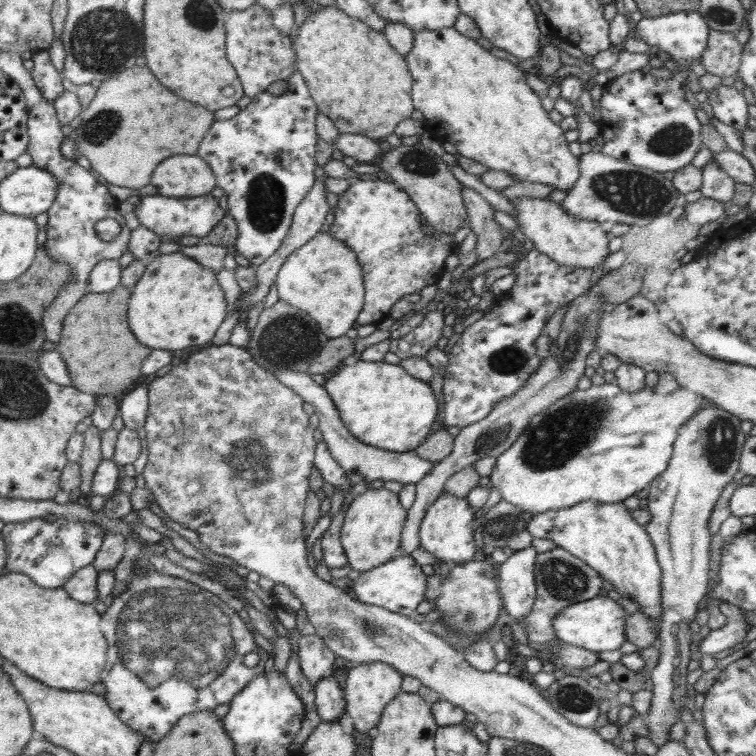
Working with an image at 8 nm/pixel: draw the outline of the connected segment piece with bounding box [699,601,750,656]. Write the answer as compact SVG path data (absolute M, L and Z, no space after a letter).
M721 601L718 607L728 622L722 628L711 630L702 640L699 647L702 655L713 656L724 650L732 651L734 646L745 640L750 629L748 623L744 621L744 610L724 601Z

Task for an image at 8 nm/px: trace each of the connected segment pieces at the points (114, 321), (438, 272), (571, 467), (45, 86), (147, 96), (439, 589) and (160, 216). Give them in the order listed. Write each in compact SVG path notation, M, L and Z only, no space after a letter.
M122 285L100 294L89 291L64 317L58 352L68 366L71 384L80 392L95 396L122 394L140 378L140 366L150 348L138 344L130 332L127 316L131 291Z
M356 180L352 181L349 188L338 195L338 204L335 207L334 211L334 223L329 227L329 233L336 239L341 240L350 250L354 250L356 252L356 256L358 256L358 262L362 264L362 278L364 278L364 286L366 286L365 290L365 299L364 299L364 306L362 308L362 311L360 312L360 315L356 319L355 327L362 326L363 324L377 324L382 319L388 318L388 315L390 313L391 308L393 305L400 300L403 296L406 296L406 294L414 294L419 293L422 288L425 286L430 286L430 284L437 284L438 280L442 276L444 270L445 270L445 264L444 260L446 260L446 257L452 254L454 249L454 239L453 234L454 232L450 232L450 234L447 235L446 240L444 239L438 239L441 237L439 234L435 235L435 237L427 237L422 233L422 227L420 227L420 217L421 212L417 210L416 205L412 202L412 199L404 192L402 189L400 189L394 182L388 183L382 180Z
M606 382L592 385L586 390L573 390L544 412L533 416L518 440L497 456L496 465L489 475L489 486L498 489L506 502L533 515L569 508L585 500L608 504L623 502L666 470L673 453L676 428L690 416L693 417L702 404L703 396L680 386L666 396L657 394L653 387L645 386L636 392L624 392L618 385Z
M48 50L33 52L31 60L34 61L34 68L32 68L34 84L37 84L44 99L53 102L64 92L62 75L52 65Z
M135 65L101 82L94 99L81 113L82 121L79 126L85 133L76 134L74 142L82 150L90 165L92 164L92 168L102 176L102 179L104 178L104 181L106 180L106 184L138 190L150 182L154 168L162 160L174 154L196 155L201 140L214 122L214 114L214 111L194 106L192 102L186 102L178 98L178 95L168 92L164 86L160 86L160 82L156 80L148 66Z
M492 560L468 561L456 564L448 576L428 576L425 600L444 612L441 622L448 624L452 632L458 632L462 644L474 642L485 635L494 625L503 609L502 596L498 589L498 565Z
M212 194L196 197L166 197L160 195L141 196L140 203L135 206L134 214L142 226L155 232L163 241L181 236L206 236L226 212L222 210Z

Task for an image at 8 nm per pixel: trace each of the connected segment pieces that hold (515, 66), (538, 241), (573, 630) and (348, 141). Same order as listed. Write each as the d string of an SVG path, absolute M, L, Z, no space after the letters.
M445 27L438 30L418 31L412 37L412 49L410 54L406 55L406 63L412 76L412 92L411 98L413 108L416 112L423 115L425 131L430 134L434 140L440 143L450 142L457 148L457 154L471 158L484 164L492 171L505 171L508 175L514 175L518 181L531 181L534 183L541 183L542 185L550 185L550 187L558 190L569 190L574 187L574 184L579 180L580 168L579 159L576 158L568 149L568 141L564 137L564 131L560 128L559 124L554 123L549 118L549 113L542 107L542 102L538 98L536 92L528 86L526 82L526 74L524 68L526 66L518 64L514 59L501 60L496 58L486 48L479 46L476 41L466 36L462 36L453 27Z
M517 198L512 202L516 206L516 220L519 223L519 230L524 233L528 240L532 240L534 248L549 256L554 262L562 265L570 265L578 268L598 268L606 257L609 255L608 243L611 235L608 233L606 227L596 221L578 218L566 214L560 203L552 203L546 198Z
M596 596L592 600L582 601L563 608L553 618L553 627L555 635L560 640L564 640L564 643L583 647L588 651L599 654L619 650L622 644L626 642L624 623L628 615L624 608L617 603L616 596Z
M340 132L334 148L340 150L344 156L350 156L359 163L367 164L382 155L384 144L360 134Z

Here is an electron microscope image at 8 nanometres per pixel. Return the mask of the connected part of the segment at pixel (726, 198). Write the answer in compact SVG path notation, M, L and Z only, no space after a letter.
M715 158L702 168L702 174L703 184L699 188L702 197L708 197L718 202L730 202L735 193L736 182L718 167Z

